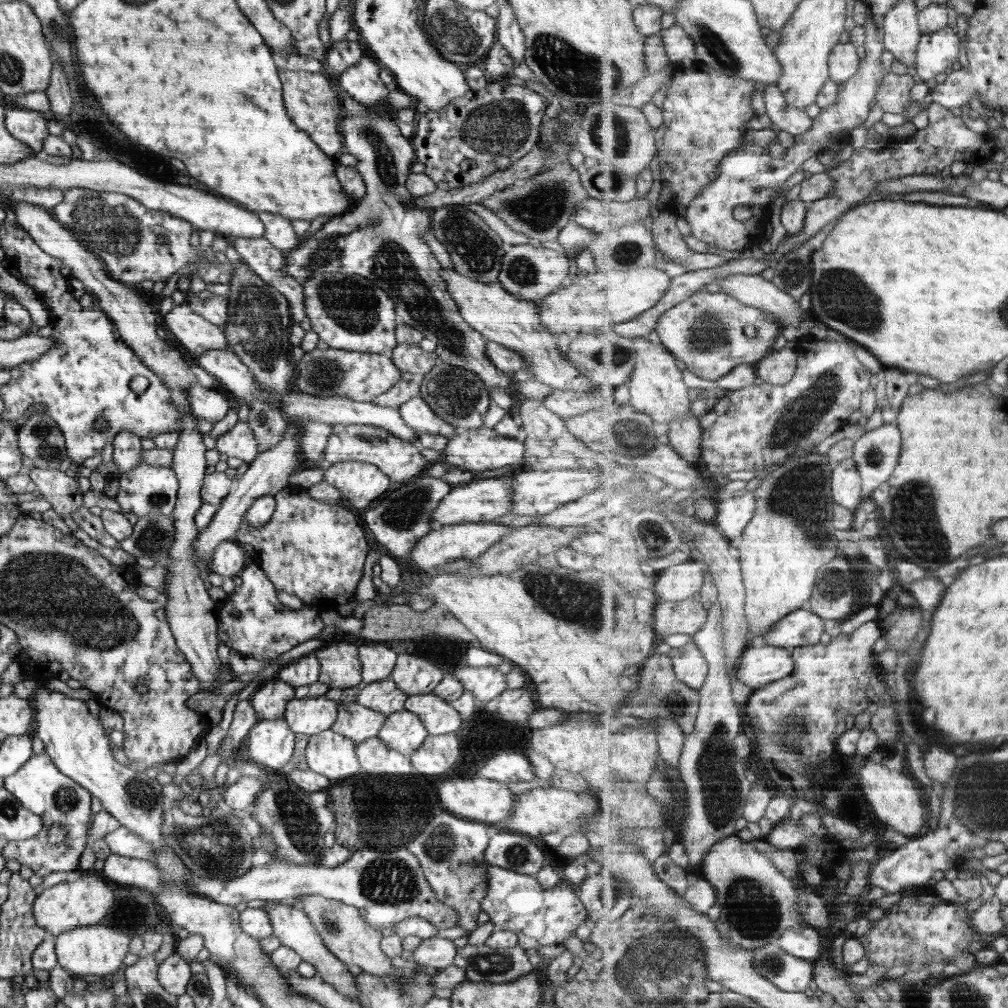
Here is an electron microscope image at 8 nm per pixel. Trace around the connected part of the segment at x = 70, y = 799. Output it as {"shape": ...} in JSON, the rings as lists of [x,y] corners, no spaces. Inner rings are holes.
{"shape":[[[46,752],[33,754],[17,772],[6,776],[4,788],[12,793],[24,808],[37,814],[43,824],[42,830],[32,838],[9,840],[3,848],[2,856],[5,860],[14,858],[42,877],[58,871],[78,873],[79,858],[87,844],[88,822],[94,815],[90,809],[91,794],[88,790],[60,773]],[[56,823],[66,827],[67,838],[59,844],[50,844],[47,840],[46,828]]]}

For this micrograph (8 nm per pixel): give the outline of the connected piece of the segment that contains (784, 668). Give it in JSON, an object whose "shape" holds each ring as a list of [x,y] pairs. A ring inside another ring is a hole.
{"shape":[[[752,644],[743,656],[743,665],[738,669],[738,676],[755,691],[792,676],[797,668],[799,664],[790,649]]]}

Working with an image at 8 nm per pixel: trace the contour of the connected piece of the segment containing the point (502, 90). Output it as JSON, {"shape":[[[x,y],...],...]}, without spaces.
{"shape":[[[488,83],[486,88],[471,92],[463,98],[452,101],[448,106],[436,112],[427,111],[417,115],[414,134],[410,138],[415,149],[415,161],[426,167],[427,174],[440,190],[462,188],[472,182],[480,182],[493,172],[509,168],[534,150],[541,133],[547,99],[524,86]]]}

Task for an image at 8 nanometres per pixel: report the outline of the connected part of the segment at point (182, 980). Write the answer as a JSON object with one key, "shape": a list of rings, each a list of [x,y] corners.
{"shape":[[[177,950],[158,965],[158,981],[170,994],[177,998],[187,993],[188,982],[191,980],[189,962],[185,961]]]}

